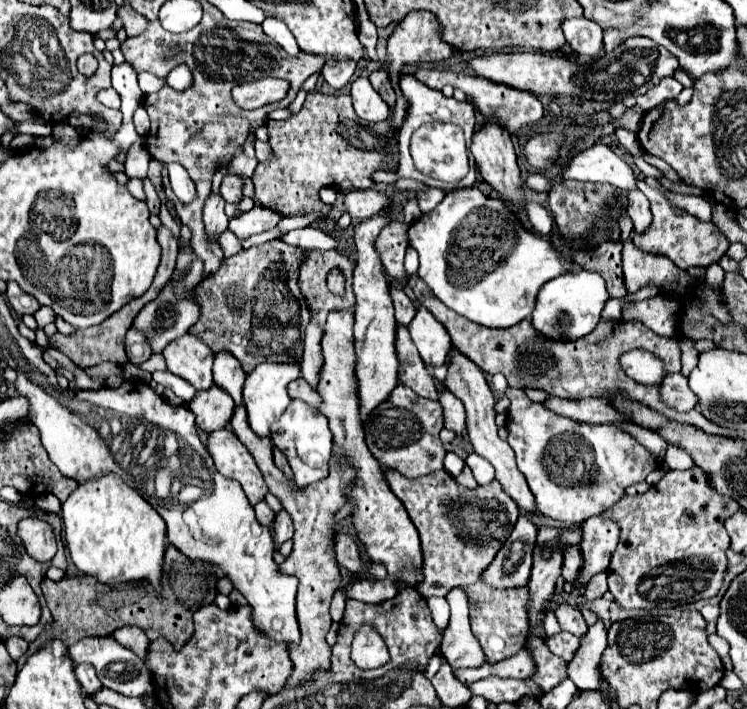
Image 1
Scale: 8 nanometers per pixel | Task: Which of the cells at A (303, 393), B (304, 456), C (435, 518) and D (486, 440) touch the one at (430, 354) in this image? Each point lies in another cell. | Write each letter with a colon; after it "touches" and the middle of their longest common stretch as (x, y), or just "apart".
A: apart
B: apart
C: apart
D: touches (447, 353)

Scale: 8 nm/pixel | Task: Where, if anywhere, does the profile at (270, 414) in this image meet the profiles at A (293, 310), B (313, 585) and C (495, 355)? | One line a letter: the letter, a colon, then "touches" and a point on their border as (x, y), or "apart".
A: touches (273, 362)
B: touches (250, 426)
C: apart

